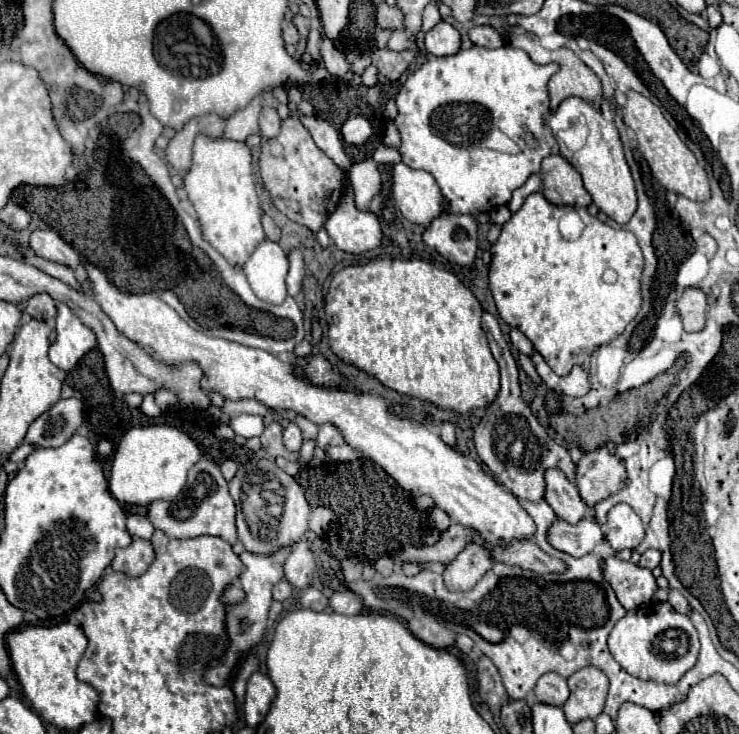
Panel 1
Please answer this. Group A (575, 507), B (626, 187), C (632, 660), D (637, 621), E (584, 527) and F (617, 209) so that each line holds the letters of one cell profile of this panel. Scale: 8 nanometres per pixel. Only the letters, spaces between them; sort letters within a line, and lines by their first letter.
A
B F
C D
E

